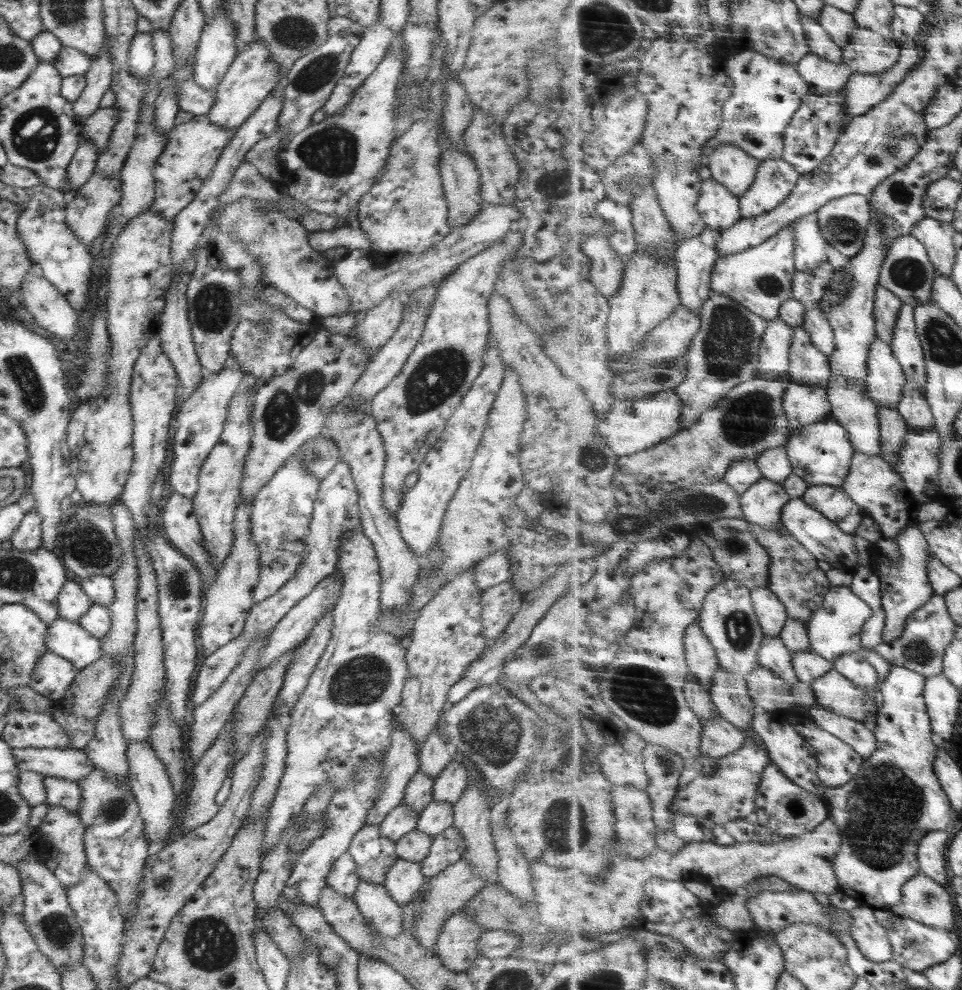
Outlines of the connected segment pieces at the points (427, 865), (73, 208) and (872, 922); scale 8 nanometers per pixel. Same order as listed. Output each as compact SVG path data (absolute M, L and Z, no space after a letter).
M452 826L432 839L427 857L421 861L421 871L425 877L436 876L447 866L454 864L465 851L462 835Z
M99 172L93 175L77 190L75 197L65 206L65 221L68 228L86 245L98 238L105 229L108 213L118 208L121 199L121 179L115 176L105 176Z
M861 904L850 910L854 915L852 938L860 950L873 962L887 962L894 959L895 948L892 946L888 929L880 924L875 908Z

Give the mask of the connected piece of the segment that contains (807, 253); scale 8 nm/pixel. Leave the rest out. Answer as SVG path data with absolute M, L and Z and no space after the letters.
M818 213L803 216L797 221L797 247L794 252L797 272L816 271L830 258L829 241L822 238L822 233Z

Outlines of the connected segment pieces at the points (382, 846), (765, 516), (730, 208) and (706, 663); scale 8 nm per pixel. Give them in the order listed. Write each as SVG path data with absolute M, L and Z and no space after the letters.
M378 824L363 826L351 838L347 852L356 863L359 880L374 884L384 884L386 873L398 858L395 841L386 838Z
M762 478L744 494L742 507L750 523L780 530L784 528L784 509L792 500L782 483Z
M715 178L703 181L699 211L710 228L728 230L743 219L741 197L736 196Z
M700 620L688 629L686 645L691 674L695 674L699 683L712 691L721 664L717 648L704 632Z

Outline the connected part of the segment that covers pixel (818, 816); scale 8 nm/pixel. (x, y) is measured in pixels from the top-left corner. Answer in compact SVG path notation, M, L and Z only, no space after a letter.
M771 760L759 788L755 817L766 828L786 838L799 837L814 832L830 815L830 808L824 799L810 792L806 787L788 778L782 769Z

